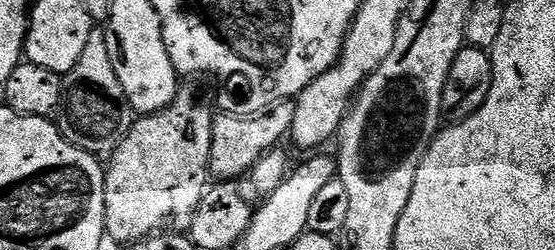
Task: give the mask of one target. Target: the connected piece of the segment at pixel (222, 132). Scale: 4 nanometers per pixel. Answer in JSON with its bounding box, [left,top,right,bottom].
[208,100,296,184]

